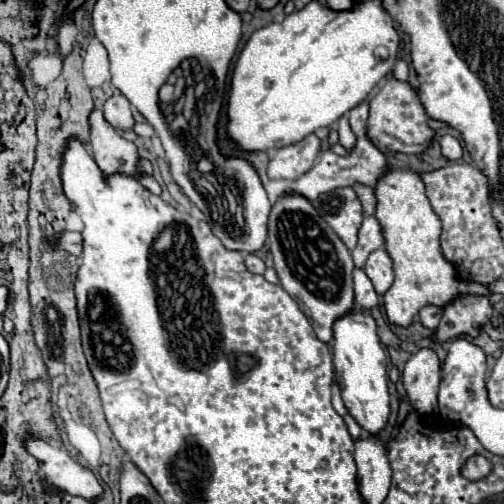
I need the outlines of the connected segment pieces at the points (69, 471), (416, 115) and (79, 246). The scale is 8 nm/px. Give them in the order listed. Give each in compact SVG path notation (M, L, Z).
M27 439L27 451L37 457L39 469L47 481L61 491L83 497L89 503L103 495L103 487L91 469L83 467L75 457L71 457L63 447L55 447L41 439Z
M387 79L375 95L369 101L369 119L367 119L367 135L371 143L381 151L393 151L393 153L423 153L433 137L435 131L427 125L425 109L421 107L421 101L411 89L409 83L401 83L397 79Z
M65 231L63 235L59 235L59 249L65 249L67 253L81 257L83 255L83 237L81 233L71 233Z

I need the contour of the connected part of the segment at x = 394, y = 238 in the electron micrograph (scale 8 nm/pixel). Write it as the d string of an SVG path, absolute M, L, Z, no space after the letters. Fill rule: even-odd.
M389 167L387 175L379 177L373 187L377 197L375 217L381 225L385 251L393 259L395 283L383 295L385 313L395 325L409 325L417 311L425 305L445 305L459 291L459 281L453 265L449 265L439 249L441 221L431 209L431 203L425 195L425 183L421 175L411 167Z

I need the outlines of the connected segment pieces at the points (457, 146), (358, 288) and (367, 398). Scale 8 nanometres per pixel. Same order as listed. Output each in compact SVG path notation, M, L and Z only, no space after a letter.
M444 135L439 140L440 146L444 146L444 156L447 159L457 161L462 158L463 146L458 139L451 135Z
M355 269L353 271L353 279L355 279L355 303L357 307L363 307L363 309L371 309L379 303L379 295L375 293L369 277L365 275L363 269Z
M351 311L333 325L333 365L335 377L349 415L369 435L377 437L389 421L389 389L387 389L387 359L379 343L375 321L361 311Z

